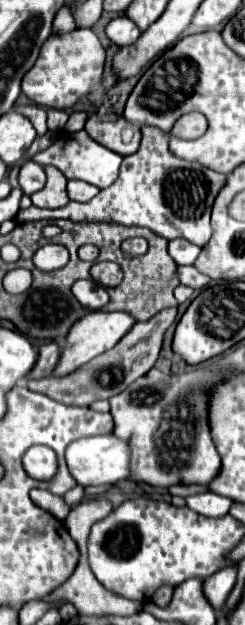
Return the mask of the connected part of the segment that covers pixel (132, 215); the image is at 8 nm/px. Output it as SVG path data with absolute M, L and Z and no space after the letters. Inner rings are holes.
M143 126L141 134L143 138L139 150L123 158L123 164L119 168L119 180L115 180L111 188L101 188L99 194L87 204L69 202L65 190L67 178L59 170L45 166L47 184L43 190L31 196L35 206L21 210L17 214L17 222L57 220L57 218L67 218L71 222L107 220L123 226L143 226L167 240L185 238L197 246L205 246L211 238L211 224L209 224L211 206L217 192L225 184L225 176L201 166L199 162L187 162L175 158L167 148L169 134L165 134L163 130L155 126ZM45 208L55 208L55 210L45 210Z

